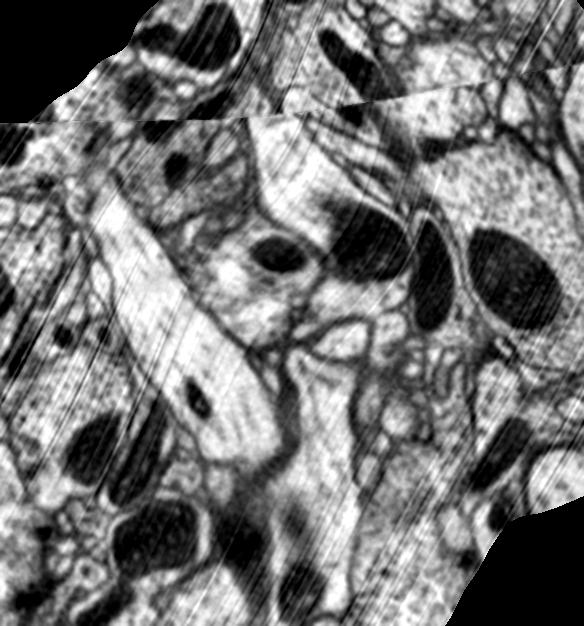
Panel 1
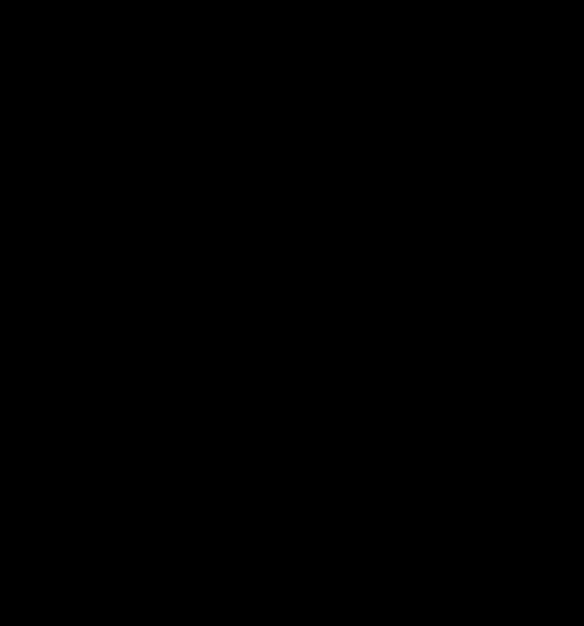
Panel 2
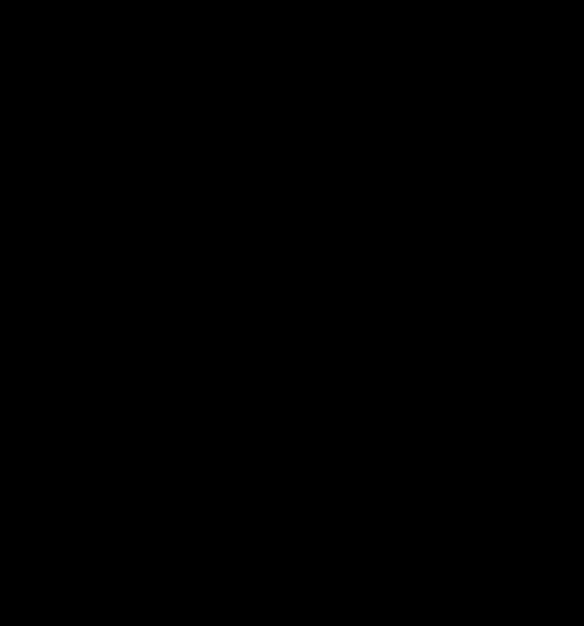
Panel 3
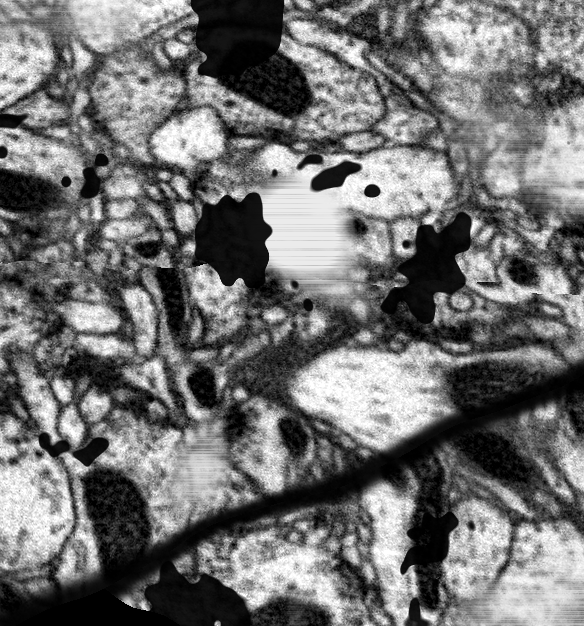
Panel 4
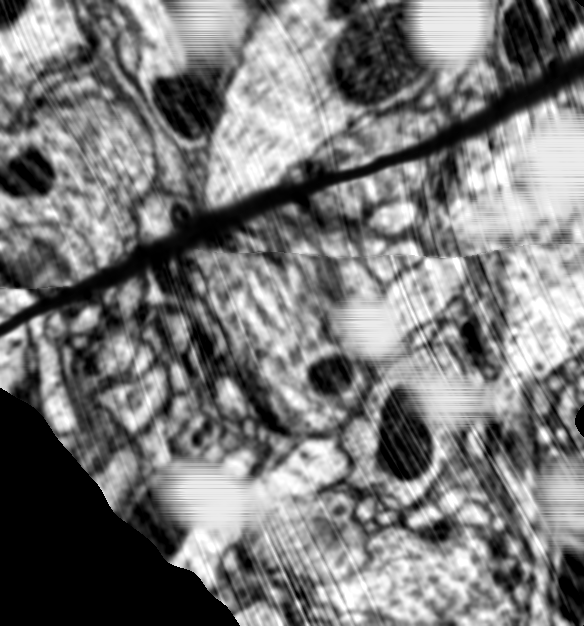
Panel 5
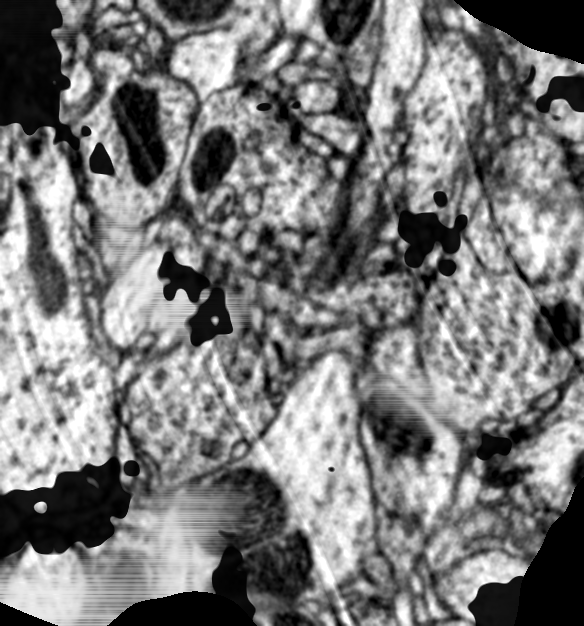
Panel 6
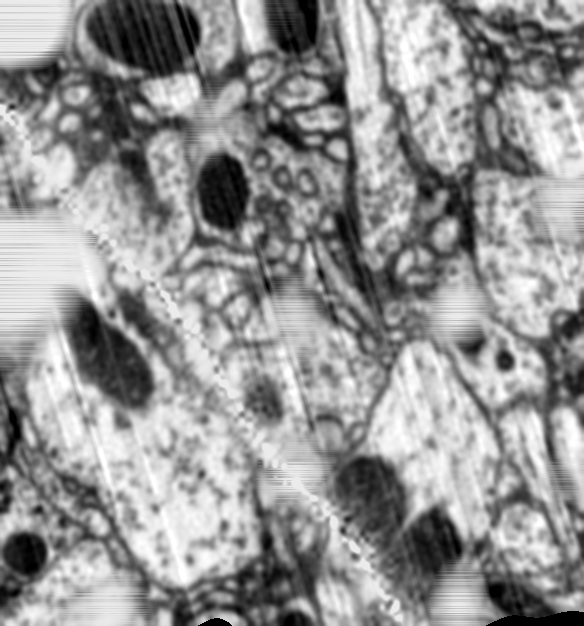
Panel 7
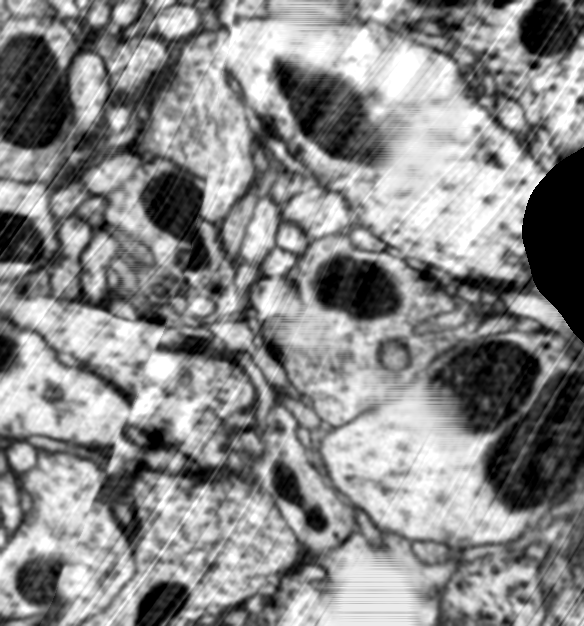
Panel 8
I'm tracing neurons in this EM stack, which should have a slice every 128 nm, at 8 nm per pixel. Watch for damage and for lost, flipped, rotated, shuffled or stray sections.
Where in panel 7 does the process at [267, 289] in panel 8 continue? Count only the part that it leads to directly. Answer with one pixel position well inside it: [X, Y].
[266, 322]

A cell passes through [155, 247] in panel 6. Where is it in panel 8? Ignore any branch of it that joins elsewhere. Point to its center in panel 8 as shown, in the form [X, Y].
[320, 215]

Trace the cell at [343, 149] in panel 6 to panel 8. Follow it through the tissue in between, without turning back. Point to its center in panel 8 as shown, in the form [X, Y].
[103, 246]

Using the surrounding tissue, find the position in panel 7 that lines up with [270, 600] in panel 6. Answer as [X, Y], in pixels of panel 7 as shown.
[431, 580]

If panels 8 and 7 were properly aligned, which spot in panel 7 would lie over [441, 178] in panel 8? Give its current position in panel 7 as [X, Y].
[168, 478]

